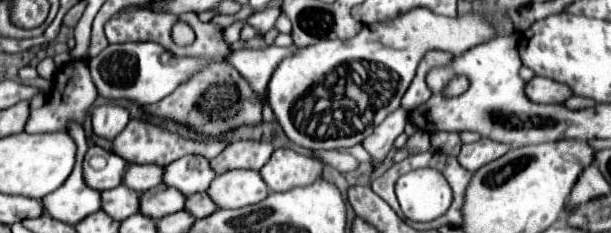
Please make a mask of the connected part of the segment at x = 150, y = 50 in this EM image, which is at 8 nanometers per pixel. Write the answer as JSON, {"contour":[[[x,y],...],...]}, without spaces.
{"contour":[[[122,43],[108,45],[100,55],[88,59],[96,89],[106,99],[128,99],[140,105],[152,105],[170,95],[180,83],[208,67],[210,61],[200,57],[178,57],[158,43]]]}

